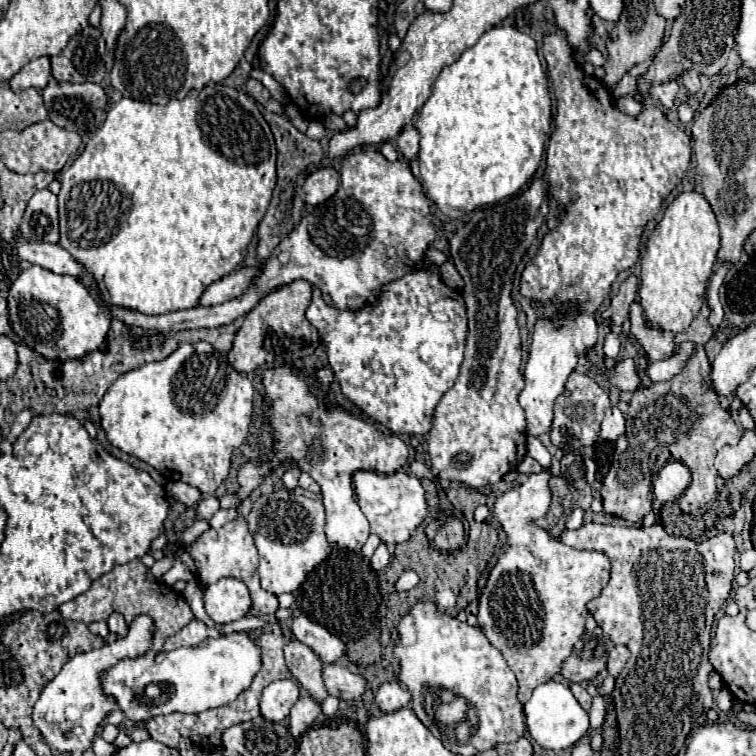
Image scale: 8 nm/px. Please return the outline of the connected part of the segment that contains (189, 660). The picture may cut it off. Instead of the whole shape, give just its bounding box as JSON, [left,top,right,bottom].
[99,633,261,721]

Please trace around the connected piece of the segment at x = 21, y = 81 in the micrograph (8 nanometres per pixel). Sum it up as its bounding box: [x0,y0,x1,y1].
[9,57,51,91]

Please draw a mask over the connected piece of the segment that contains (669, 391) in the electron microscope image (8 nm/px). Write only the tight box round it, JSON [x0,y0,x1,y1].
[601,297,743,523]

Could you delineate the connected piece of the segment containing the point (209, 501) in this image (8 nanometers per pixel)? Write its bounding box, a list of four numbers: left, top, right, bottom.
[197,495,219,519]

